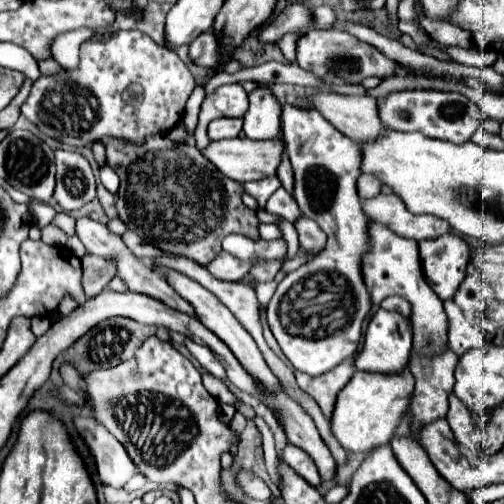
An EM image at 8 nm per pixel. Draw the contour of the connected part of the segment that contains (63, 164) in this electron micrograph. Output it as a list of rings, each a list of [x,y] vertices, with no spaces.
[[[56,150],[56,190],[54,200],[62,210],[74,212],[96,196],[96,180],[88,160],[76,152]]]

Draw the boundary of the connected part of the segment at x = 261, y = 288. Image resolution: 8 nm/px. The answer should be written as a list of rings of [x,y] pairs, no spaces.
[[[276,280],[256,284],[256,296],[258,296],[258,302],[260,302],[262,306],[266,306],[266,304],[270,302],[270,298],[272,298],[272,294],[274,294],[276,286],[278,286],[278,282],[276,282]]]

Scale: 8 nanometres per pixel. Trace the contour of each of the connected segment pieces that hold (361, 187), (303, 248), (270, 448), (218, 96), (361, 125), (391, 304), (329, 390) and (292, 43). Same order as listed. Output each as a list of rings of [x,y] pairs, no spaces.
[[[362,174],[362,176],[358,178],[358,194],[360,194],[360,198],[376,196],[376,194],[380,192],[380,188],[382,188],[382,184],[380,184],[374,176]]]
[[[300,218],[300,222],[296,222],[296,230],[298,230],[300,248],[298,248],[296,258],[284,262],[284,266],[282,266],[284,272],[292,272],[292,270],[300,268],[302,264],[306,264],[314,256],[318,256],[326,246],[326,234],[314,220]]]
[[[256,416],[253,421],[261,433],[263,440],[264,459],[267,472],[271,480],[279,487],[279,475],[277,471],[277,462],[279,459],[278,453],[275,448],[274,436],[269,426],[260,417]]]
[[[240,84],[218,86],[210,96],[204,98],[200,116],[194,132],[196,148],[206,148],[210,144],[207,135],[208,124],[216,118],[240,118],[248,110],[248,94]]]
[[[314,92],[310,96],[310,106],[354,142],[370,142],[384,132],[376,100],[370,96]]]
[[[390,296],[390,298],[382,300],[380,306],[382,306],[384,310],[396,310],[396,312],[400,312],[402,316],[410,316],[410,304],[408,304],[404,298],[400,298],[400,296]]]
[[[350,356],[340,366],[332,368],[326,374],[320,374],[320,376],[308,376],[304,372],[294,372],[298,386],[318,402],[318,406],[322,408],[326,418],[332,412],[332,402],[336,402],[334,400],[336,394],[340,392],[340,388],[344,388],[348,384],[348,380],[354,374],[354,360],[356,360],[356,356]]]
[[[284,34],[282,38],[276,40],[278,48],[282,50],[282,54],[286,56],[288,62],[294,62],[294,58],[296,58],[296,42],[298,42],[298,38],[300,38],[300,34]]]

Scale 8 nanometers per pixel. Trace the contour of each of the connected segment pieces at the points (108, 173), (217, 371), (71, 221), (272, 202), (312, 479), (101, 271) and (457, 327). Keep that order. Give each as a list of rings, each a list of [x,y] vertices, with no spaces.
[[[106,164],[100,169],[100,180],[105,188],[113,194],[116,194],[120,187],[118,175]]]
[[[186,338],[184,340],[184,346],[188,348],[188,352],[200,362],[200,366],[202,368],[206,368],[212,376],[216,376],[216,378],[226,378],[226,374],[224,374],[224,368],[220,366],[220,362],[216,362],[216,356],[208,350],[208,348],[204,348],[204,346],[198,346],[196,342],[192,342],[190,338]]]
[[[56,214],[54,218],[54,224],[63,230],[68,236],[76,234],[75,231],[75,219],[70,214]]]
[[[284,188],[276,190],[276,194],[268,200],[266,210],[272,212],[272,214],[278,214],[278,216],[282,216],[282,218],[286,218],[286,220],[292,222],[292,224],[300,218],[300,210],[298,210],[294,198],[292,198]]]
[[[288,444],[280,454],[280,460],[286,462],[298,476],[302,476],[310,486],[320,490],[320,476],[316,474],[316,466],[312,466],[312,458],[304,454],[304,450],[296,450],[296,446]]]
[[[90,254],[82,258],[82,288],[86,298],[94,298],[115,276],[116,268],[112,260],[96,258]]]
[[[452,300],[446,302],[444,308],[448,314],[448,346],[452,348],[452,352],[456,356],[462,356],[472,348],[482,348],[484,346],[482,334],[470,326],[462,310]]]

